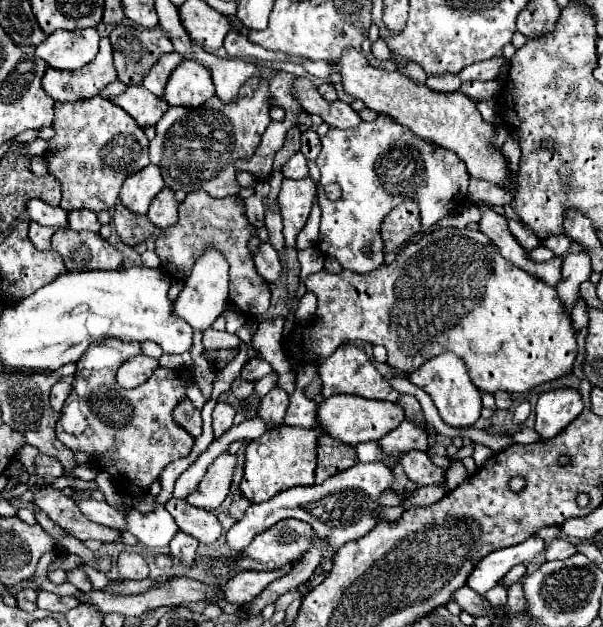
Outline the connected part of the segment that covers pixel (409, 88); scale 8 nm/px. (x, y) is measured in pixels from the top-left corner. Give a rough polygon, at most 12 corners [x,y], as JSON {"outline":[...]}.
{"outline":[[346,49],[346,93],[454,151],[472,177],[518,189],[496,127],[438,93]]}

